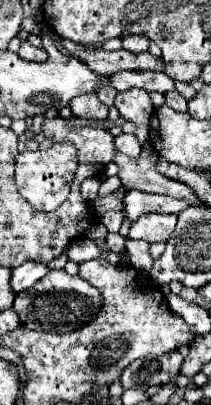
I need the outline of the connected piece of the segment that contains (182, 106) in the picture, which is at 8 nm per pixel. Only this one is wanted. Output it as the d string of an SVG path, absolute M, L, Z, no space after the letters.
M177 90L165 94L165 104L177 112L187 112L187 100Z

